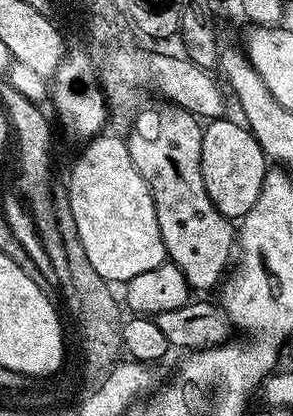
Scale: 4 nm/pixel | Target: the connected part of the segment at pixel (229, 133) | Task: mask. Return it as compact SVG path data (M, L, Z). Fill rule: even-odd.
M213 119L204 126L201 134L201 170L203 187L211 195L211 203L227 218L240 219L255 207L267 168L263 147L255 135L240 120ZM241 124L241 125L240 125Z

